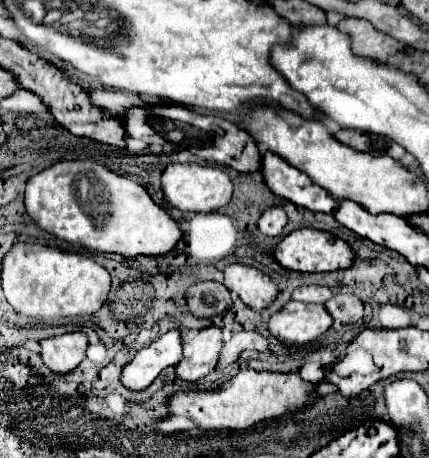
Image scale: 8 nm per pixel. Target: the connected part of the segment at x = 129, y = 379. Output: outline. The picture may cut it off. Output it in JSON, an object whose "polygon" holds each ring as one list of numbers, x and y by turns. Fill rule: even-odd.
{"polygon":[[171,329,159,339,155,339,149,347,137,351,135,359,123,367,121,383,129,389,141,391,153,383,153,379,169,365,177,365,181,361,181,331]]}

